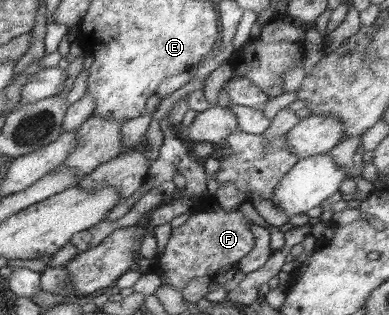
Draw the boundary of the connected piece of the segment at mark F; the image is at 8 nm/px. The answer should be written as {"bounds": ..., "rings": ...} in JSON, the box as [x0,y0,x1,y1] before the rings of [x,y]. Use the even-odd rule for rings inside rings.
{"bounds":[150,204,254,293],"rings":[[[202,204],[200,208],[190,213],[188,220],[181,226],[172,228],[167,246],[161,254],[156,255],[156,264],[150,272],[156,273],[161,280],[161,286],[166,285],[178,289],[180,293],[186,284],[200,276],[208,276],[218,272],[222,266],[236,264],[254,248],[254,234],[250,232],[252,222],[242,214],[240,207],[226,210]]]}

